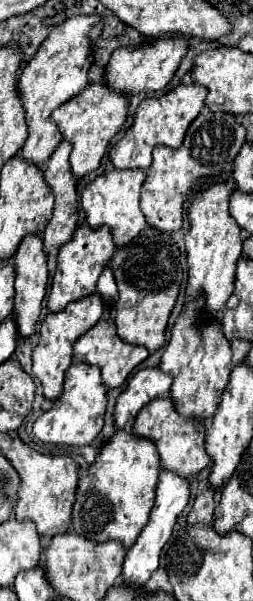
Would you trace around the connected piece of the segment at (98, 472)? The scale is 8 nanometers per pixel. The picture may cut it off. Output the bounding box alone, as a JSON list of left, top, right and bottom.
[73,430,159,548]

